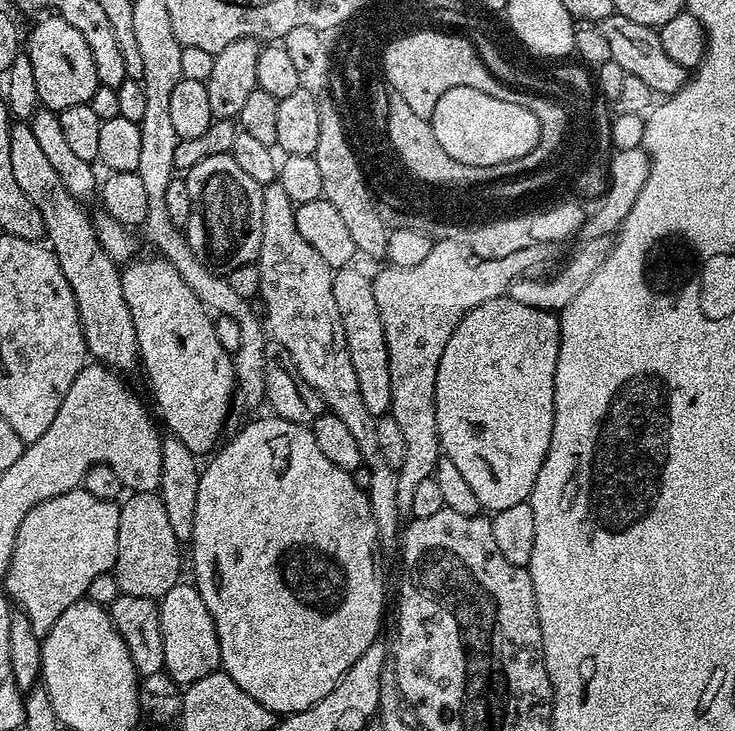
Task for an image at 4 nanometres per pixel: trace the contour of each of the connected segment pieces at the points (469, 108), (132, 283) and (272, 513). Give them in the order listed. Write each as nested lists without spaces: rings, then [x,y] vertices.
[[[470,86],[446,90],[446,94],[438,98],[438,106],[434,106],[430,119],[434,138],[438,138],[442,150],[446,150],[450,156],[460,156],[460,160],[468,164],[496,164],[496,160],[520,156],[520,152],[528,152],[528,148],[532,148],[532,140],[538,142],[540,137],[535,118],[528,116],[524,108],[512,108],[512,104],[503,104],[498,98],[490,98],[490,94],[482,94],[482,90],[470,90]]]
[[[151,255],[145,260],[133,259],[123,265],[120,273],[122,294],[126,294],[130,318],[134,318],[139,363],[142,368],[144,364],[148,388],[156,399],[155,411],[158,416],[160,411],[162,424],[164,419],[163,427],[168,427],[167,431],[178,438],[186,450],[198,458],[204,458],[221,443],[220,431],[224,428],[224,419],[234,408],[234,356],[222,346],[217,325],[208,321],[208,308],[186,286],[186,282],[182,282],[178,270],[174,270],[174,266],[170,266],[163,256]]]
[[[265,414],[261,420],[250,421],[228,445],[226,444],[207,461],[208,465],[203,465],[200,473],[198,506],[194,506],[194,530],[190,541],[192,572],[196,575],[194,583],[202,594],[202,602],[206,602],[206,610],[210,610],[210,618],[214,618],[222,671],[238,686],[242,686],[242,690],[250,694],[254,702],[266,706],[273,714],[301,712],[326,698],[326,694],[330,694],[330,690],[334,690],[336,683],[348,673],[350,666],[354,666],[354,662],[362,658],[366,646],[373,644],[381,635],[380,619],[384,616],[384,568],[380,565],[382,553],[378,530],[374,526],[374,514],[370,510],[367,491],[358,487],[351,472],[334,466],[334,462],[330,462],[330,458],[326,458],[326,454],[318,450],[311,427],[286,422],[281,416]]]

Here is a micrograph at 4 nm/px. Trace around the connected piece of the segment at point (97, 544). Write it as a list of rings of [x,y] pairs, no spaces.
[[[81,486],[66,494],[58,494],[58,498],[46,498],[46,502],[38,502],[38,506],[34,506],[34,510],[22,518],[8,572],[2,578],[2,588],[13,605],[24,612],[26,618],[30,618],[30,626],[36,636],[45,636],[54,622],[62,618],[65,610],[70,610],[74,602],[85,599],[91,593],[88,591],[99,576],[104,576],[107,572],[109,575],[115,569],[119,517],[120,504],[117,501],[94,498],[94,494]]]

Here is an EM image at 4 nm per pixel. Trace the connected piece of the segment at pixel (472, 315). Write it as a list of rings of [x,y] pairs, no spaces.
[[[505,294],[498,298],[490,298],[490,302],[482,302],[482,306],[471,308],[462,318],[462,322],[458,322],[454,334],[450,334],[450,342],[446,342],[446,350],[442,350],[442,362],[438,362],[438,382],[436,383],[436,413],[438,414],[440,447],[443,455],[452,460],[454,466],[458,466],[470,490],[474,490],[481,509],[489,513],[495,514],[507,510],[509,506],[525,503],[531,497],[534,486],[538,482],[538,470],[542,470],[542,462],[546,462],[546,454],[550,450],[550,434],[554,430],[554,378],[558,366],[559,349],[559,315],[534,306],[525,306],[523,302],[514,302],[510,294]]]

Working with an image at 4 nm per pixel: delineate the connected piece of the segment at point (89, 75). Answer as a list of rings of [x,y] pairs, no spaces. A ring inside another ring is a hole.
[[[58,14],[51,15],[40,18],[45,18],[45,20],[38,21],[29,36],[27,33],[26,54],[30,58],[30,67],[34,69],[34,82],[38,85],[38,98],[41,105],[59,114],[70,106],[87,104],[89,98],[94,94],[94,90],[100,87],[100,83],[98,74],[94,70],[94,54],[90,54],[90,46],[86,42],[86,38],[82,38],[82,34],[78,34],[78,30],[74,30],[74,26],[70,26],[70,22],[66,22],[66,18],[62,18]]]

